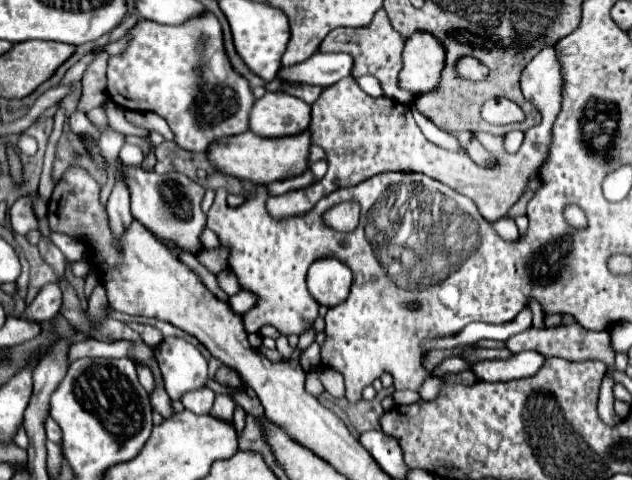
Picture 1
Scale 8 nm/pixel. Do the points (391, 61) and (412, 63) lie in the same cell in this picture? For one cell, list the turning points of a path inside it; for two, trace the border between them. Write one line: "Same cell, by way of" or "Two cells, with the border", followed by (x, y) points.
Two cells, with the border (406, 39), (402, 52), (403, 68), (399, 73), (399, 87), (415, 95)

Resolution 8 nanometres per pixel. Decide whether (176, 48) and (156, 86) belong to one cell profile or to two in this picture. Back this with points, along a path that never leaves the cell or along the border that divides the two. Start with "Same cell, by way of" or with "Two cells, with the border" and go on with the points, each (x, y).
Same cell, by way of (166, 72)

